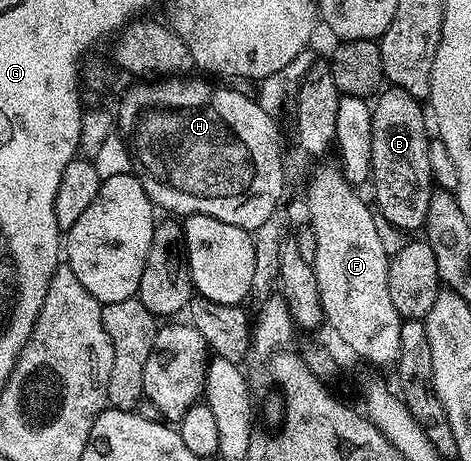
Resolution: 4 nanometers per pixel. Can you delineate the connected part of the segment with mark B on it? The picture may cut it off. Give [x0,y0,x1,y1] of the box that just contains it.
[369,88,433,231]

